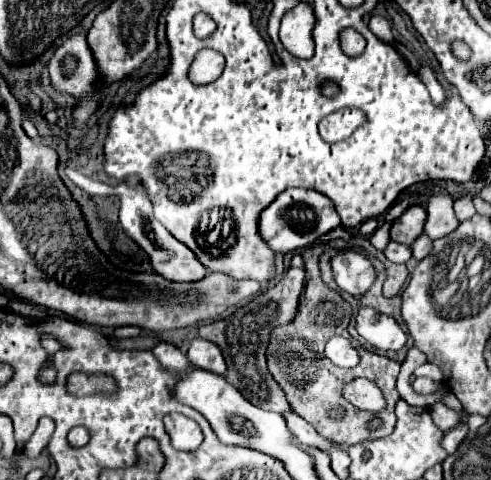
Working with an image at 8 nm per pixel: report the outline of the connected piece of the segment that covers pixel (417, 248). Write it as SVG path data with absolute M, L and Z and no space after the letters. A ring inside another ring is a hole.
M421 233L415 241L413 241L413 245L411 245L411 251L413 251L413 257L417 259L417 261L421 261L425 255L429 255L429 251L431 251L431 239L425 235L425 233Z

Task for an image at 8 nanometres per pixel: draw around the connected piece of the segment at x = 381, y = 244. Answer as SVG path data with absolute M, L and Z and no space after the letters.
M383 223L383 225L371 235L371 243L373 243L377 249L385 249L385 245L389 243L389 227L391 227L391 223Z

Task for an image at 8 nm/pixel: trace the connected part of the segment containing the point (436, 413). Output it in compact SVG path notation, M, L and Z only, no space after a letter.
M435 403L433 407L431 407L431 417L433 417L433 423L441 429L441 431L449 431L449 429L453 429L457 423L459 423L459 419L463 417L463 415L457 415L455 411L451 411L447 405L443 405L443 403Z

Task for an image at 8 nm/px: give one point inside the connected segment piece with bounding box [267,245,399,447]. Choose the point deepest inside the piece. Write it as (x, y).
(295, 358)

